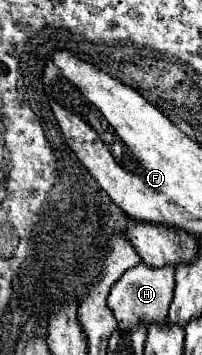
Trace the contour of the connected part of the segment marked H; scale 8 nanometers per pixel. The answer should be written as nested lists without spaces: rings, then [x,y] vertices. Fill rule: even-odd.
[[[136,264],[126,270],[122,278],[112,286],[108,296],[108,306],[118,320],[120,330],[132,330],[142,318],[146,324],[164,322],[168,316],[168,306],[174,294],[174,268],[148,268],[148,264]]]

